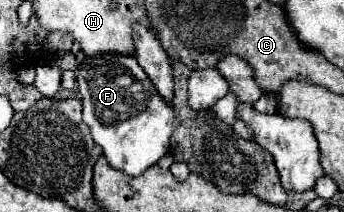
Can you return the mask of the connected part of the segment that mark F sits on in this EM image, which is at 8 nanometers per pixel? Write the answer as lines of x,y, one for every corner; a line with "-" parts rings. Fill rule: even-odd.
113,53
85,57
77,69
77,85
83,101
83,121
93,141
103,147
103,155
113,169
127,175
141,175
169,153
169,139
177,117
173,107
163,103
159,93
155,93
151,79
135,57

